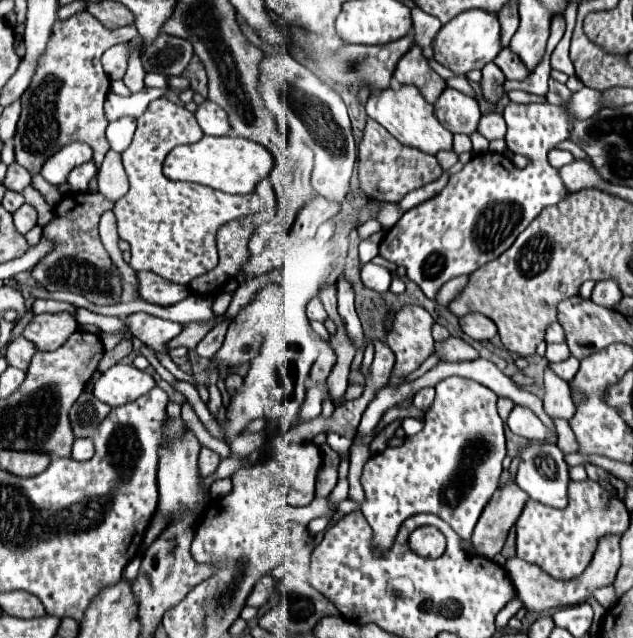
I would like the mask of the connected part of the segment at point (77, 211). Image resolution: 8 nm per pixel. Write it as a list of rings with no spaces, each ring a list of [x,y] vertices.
[[[65,193],[55,215],[45,225],[43,237],[53,243],[51,253],[47,253],[31,271],[39,285],[47,291],[71,291],[89,299],[93,305],[117,305],[121,299],[121,277],[113,265],[107,249],[99,239],[99,217],[103,211],[111,209],[113,203],[101,193]]]

